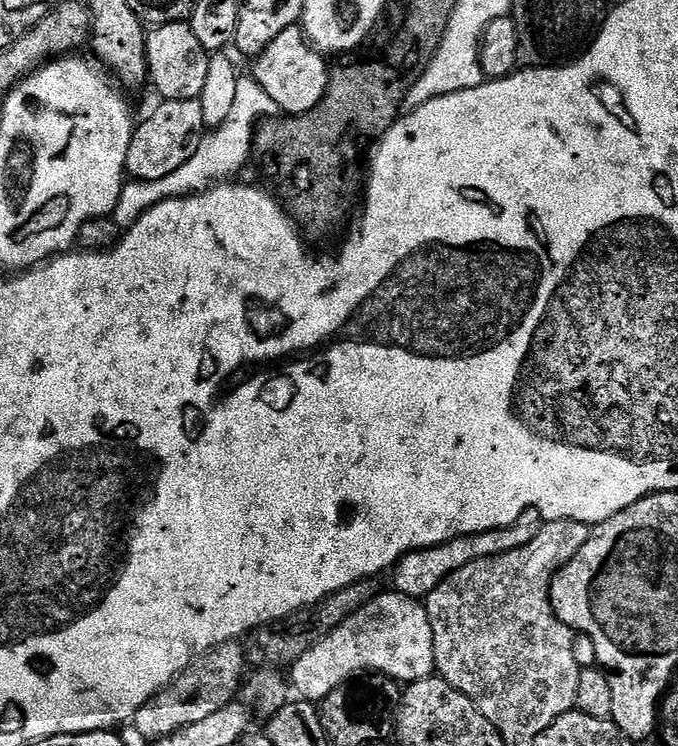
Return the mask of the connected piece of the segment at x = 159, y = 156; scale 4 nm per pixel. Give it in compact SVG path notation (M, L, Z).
M164 100L141 124L139 121L135 125L130 150L126 150L127 175L133 180L166 178L178 166L186 166L205 139L206 125L199 100Z

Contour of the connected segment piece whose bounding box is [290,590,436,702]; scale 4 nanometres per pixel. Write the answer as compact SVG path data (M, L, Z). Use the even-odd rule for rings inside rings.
M389 590L346 618L338 630L318 642L290 668L290 684L297 697L308 702L325 700L336 688L361 674L379 674L396 682L424 680L436 672L434 630L421 601Z

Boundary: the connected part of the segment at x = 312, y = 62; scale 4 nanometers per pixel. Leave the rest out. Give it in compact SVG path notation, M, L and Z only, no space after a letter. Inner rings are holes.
M293 26L282 30L282 34L278 34L278 38L274 38L274 42L255 57L253 64L256 65L250 72L256 84L262 86L270 98L274 98L281 113L301 116L314 110L314 106L318 106L318 102L322 102L322 98L328 95L330 71L324 60L327 59L308 43L303 31Z

